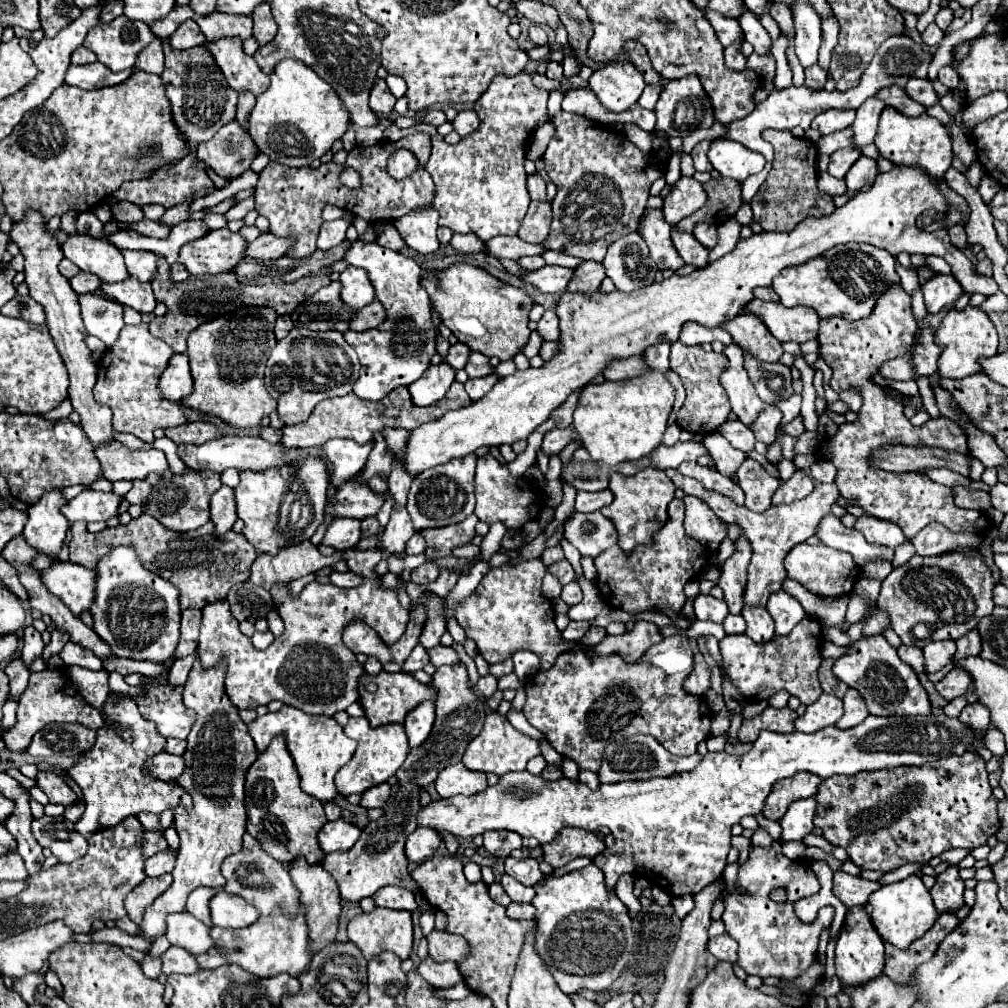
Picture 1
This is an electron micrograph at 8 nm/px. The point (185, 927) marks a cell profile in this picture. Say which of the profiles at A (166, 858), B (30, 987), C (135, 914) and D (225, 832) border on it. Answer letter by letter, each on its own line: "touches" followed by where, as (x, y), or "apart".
A: apart
B: apart
C: apart
D: touches (167, 916)

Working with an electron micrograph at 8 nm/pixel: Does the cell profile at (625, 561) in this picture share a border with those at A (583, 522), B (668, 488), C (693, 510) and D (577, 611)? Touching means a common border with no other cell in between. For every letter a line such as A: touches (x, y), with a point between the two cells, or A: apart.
A: touches (603, 550)
B: touches (651, 534)
C: touches (686, 533)
D: touches (600, 593)

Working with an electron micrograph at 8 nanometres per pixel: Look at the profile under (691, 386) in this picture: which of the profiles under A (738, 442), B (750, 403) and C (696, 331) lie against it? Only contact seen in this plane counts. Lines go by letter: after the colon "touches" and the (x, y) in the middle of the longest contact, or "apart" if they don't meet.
A: touches (721, 424)
B: touches (721, 384)
C: touches (688, 344)

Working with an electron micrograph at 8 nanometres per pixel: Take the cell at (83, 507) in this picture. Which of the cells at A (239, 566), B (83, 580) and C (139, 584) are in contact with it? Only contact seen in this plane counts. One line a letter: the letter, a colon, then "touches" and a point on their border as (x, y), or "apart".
A: touches (79, 520)
B: apart
C: apart

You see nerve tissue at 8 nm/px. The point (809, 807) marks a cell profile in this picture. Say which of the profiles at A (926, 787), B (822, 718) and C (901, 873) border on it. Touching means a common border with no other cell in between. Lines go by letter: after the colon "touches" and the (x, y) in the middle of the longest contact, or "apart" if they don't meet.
A: touches (816, 811)
B: apart
C: apart

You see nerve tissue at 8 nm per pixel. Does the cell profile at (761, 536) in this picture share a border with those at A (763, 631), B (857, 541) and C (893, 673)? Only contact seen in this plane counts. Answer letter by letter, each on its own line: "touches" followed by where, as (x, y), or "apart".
A: touches (755, 604)
B: touches (820, 523)
C: apart

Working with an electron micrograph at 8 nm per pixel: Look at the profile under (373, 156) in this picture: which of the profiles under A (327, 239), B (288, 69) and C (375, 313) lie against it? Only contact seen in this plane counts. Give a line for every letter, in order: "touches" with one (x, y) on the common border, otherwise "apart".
A: touches (317, 234)
B: touches (288, 165)
C: apart

